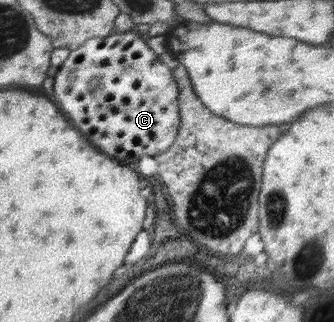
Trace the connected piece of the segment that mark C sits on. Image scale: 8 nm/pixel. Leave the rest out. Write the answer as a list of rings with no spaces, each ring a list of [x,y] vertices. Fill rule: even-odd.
[[[137,32],[113,33],[104,38],[91,38],[82,43],[58,67],[54,76],[53,97],[67,112],[71,123],[96,148],[122,164],[138,162],[145,155],[165,153],[176,138],[180,126],[179,86],[167,65],[157,59]]]

